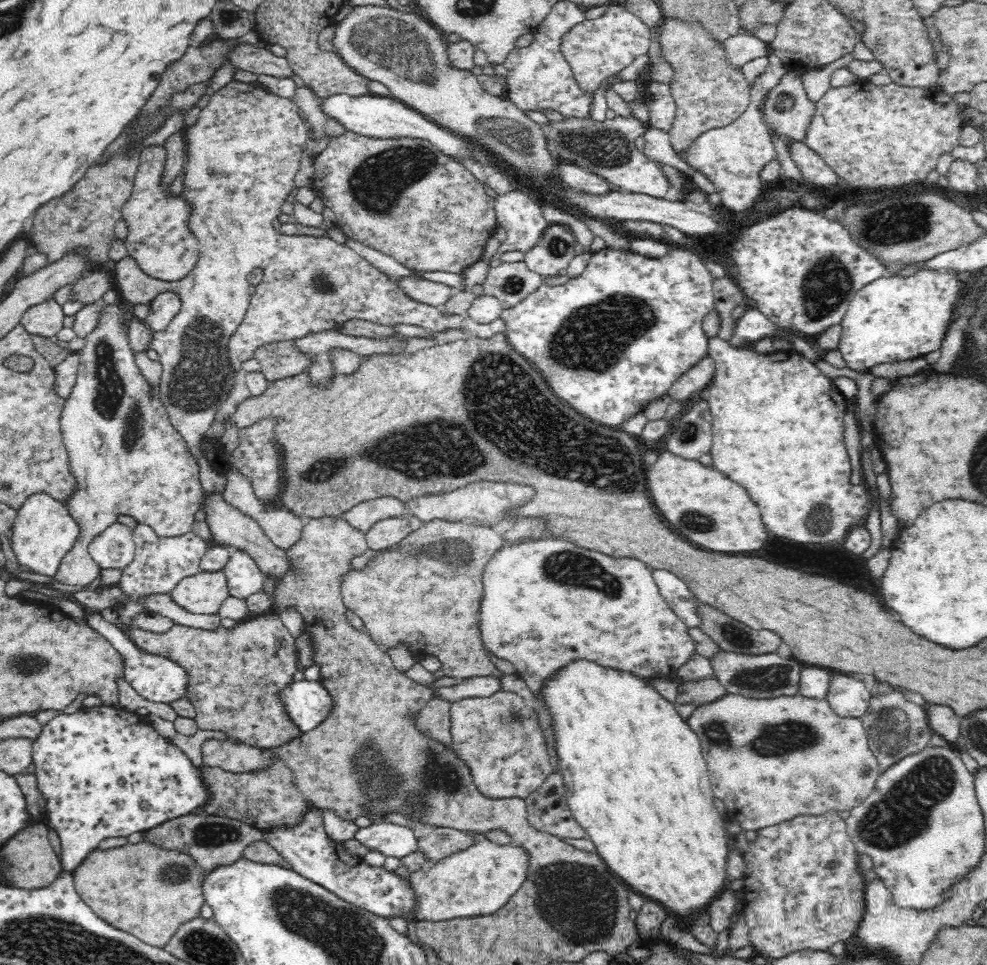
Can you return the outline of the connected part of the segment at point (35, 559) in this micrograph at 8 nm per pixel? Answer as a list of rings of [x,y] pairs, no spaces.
[[[35,492],[17,508],[13,522],[12,548],[19,564],[27,566],[32,572],[55,576],[63,556],[74,546],[80,534],[80,525],[70,514],[66,504],[50,494]]]

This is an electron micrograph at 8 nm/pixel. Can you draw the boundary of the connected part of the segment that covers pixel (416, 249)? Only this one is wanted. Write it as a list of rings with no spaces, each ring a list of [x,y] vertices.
[[[345,132],[341,136],[330,139],[328,146],[313,160],[314,175],[312,188],[328,205],[336,216],[336,227],[350,239],[352,243],[361,243],[370,249],[380,251],[384,255],[391,256],[398,264],[412,268],[415,271],[440,271],[461,273],[466,267],[478,263],[484,255],[486,244],[493,235],[497,224],[494,200],[486,194],[485,186],[478,182],[478,178],[472,174],[460,161],[447,156],[444,152],[435,148],[430,142],[420,138],[376,138]]]

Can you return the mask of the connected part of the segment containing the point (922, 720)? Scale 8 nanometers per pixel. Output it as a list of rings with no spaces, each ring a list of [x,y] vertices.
[[[901,688],[890,690],[880,696],[873,694],[869,707],[861,719],[870,748],[884,768],[892,766],[901,758],[906,758],[910,754],[916,754],[922,752],[922,749],[928,748],[931,735],[935,734],[930,726],[926,708],[908,700]]]

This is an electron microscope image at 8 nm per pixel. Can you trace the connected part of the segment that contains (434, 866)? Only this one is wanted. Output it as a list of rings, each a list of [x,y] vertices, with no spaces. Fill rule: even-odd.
[[[482,837],[472,846],[449,854],[437,861],[428,860],[418,871],[410,872],[410,881],[418,895],[420,921],[446,921],[454,918],[490,916],[501,909],[520,890],[529,876],[530,853],[517,843],[497,843]]]

